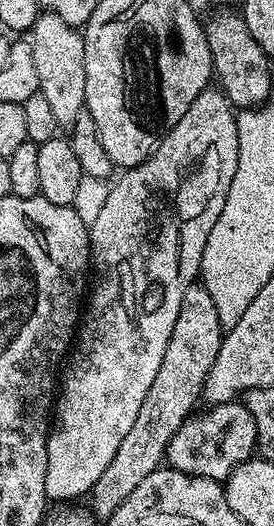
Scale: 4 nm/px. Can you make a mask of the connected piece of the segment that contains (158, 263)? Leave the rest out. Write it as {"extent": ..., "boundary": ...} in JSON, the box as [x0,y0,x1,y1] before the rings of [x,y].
{"extent":[44,88,238,504],"boundary":[[[207,88],[204,92],[200,92],[200,96],[196,96],[196,100],[192,100],[188,112],[184,112],[184,116],[177,118],[162,135],[162,141],[158,143],[155,150],[139,166],[123,169],[113,179],[108,192],[108,200],[104,200],[104,208],[100,212],[100,216],[96,216],[96,220],[89,223],[90,257],[93,270],[92,289],[88,294],[88,309],[85,311],[84,321],[76,331],[76,349],[69,355],[68,365],[64,370],[66,383],[63,386],[61,383],[60,386],[60,401],[56,406],[56,425],[51,429],[50,436],[46,440],[48,468],[44,476],[44,488],[47,499],[54,501],[55,498],[58,504],[66,504],[71,500],[81,499],[78,498],[81,494],[82,497],[89,495],[90,491],[94,489],[96,480],[100,480],[100,476],[104,476],[104,468],[108,468],[108,464],[112,464],[112,456],[116,456],[116,448],[120,448],[125,434],[132,429],[132,423],[135,422],[136,415],[140,413],[140,404],[144,404],[144,396],[148,396],[148,388],[152,388],[152,380],[156,380],[156,372],[164,360],[164,348],[168,348],[168,336],[172,336],[172,328],[175,326],[176,316],[180,312],[180,300],[184,300],[184,292],[188,292],[188,288],[195,285],[196,279],[199,277],[204,256],[204,244],[208,244],[208,232],[212,232],[212,224],[216,224],[216,220],[220,220],[224,200],[228,200],[228,188],[232,184],[232,176],[236,176],[238,133],[234,123],[235,117],[235,111],[221,89]]]}

